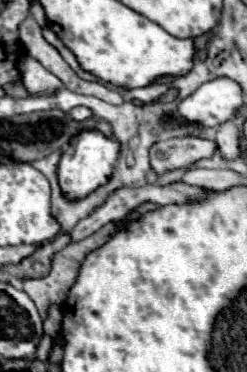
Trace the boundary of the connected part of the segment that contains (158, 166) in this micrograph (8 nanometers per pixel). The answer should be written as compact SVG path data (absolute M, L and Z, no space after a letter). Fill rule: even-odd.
M184 136L184 138L168 138L158 140L150 148L150 166L156 174L174 168L186 168L202 158L210 158L218 146L214 140L200 136Z

